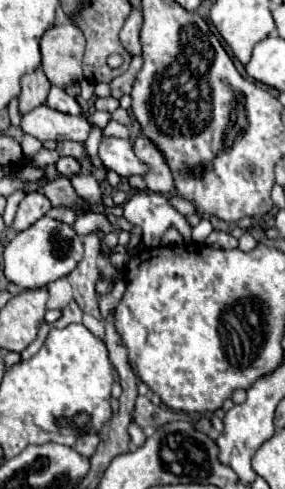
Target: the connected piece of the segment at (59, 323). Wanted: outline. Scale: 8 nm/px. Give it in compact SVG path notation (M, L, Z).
M71 302L69 306L65 306L65 308L63 308L61 318L59 318L59 320L55 320L55 322L53 322L53 326L55 326L55 328L65 328L65 326L69 326L71 322L81 322L81 318L83 318L81 308L79 308L75 302Z

